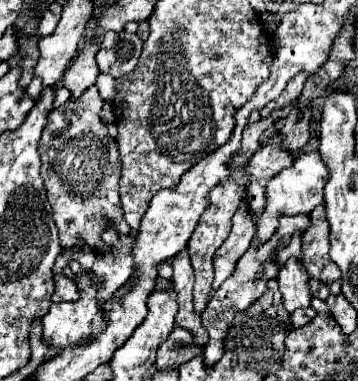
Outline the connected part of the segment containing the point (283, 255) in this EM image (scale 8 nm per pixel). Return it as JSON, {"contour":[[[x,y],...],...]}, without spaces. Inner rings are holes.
{"contour":[[[293,234],[287,244],[281,244],[281,248],[279,248],[279,252],[277,252],[277,260],[279,260],[281,264],[285,264],[289,256],[301,258],[301,234]]]}

